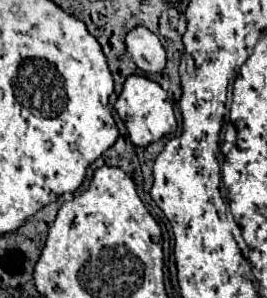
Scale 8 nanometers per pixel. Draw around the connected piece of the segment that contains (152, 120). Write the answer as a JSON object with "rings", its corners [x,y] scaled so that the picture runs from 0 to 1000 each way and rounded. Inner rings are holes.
{"rings":[[[517,252],[479,258],[457,312],[442,319],[427,346],[427,366],[449,386],[449,399],[472,413],[479,453],[502,493],[547,493],[577,473],[599,473],[614,453],[659,440],[659,393],[652,393],[644,339],[629,332],[622,305],[592,279],[547,258],[517,258]]]}

